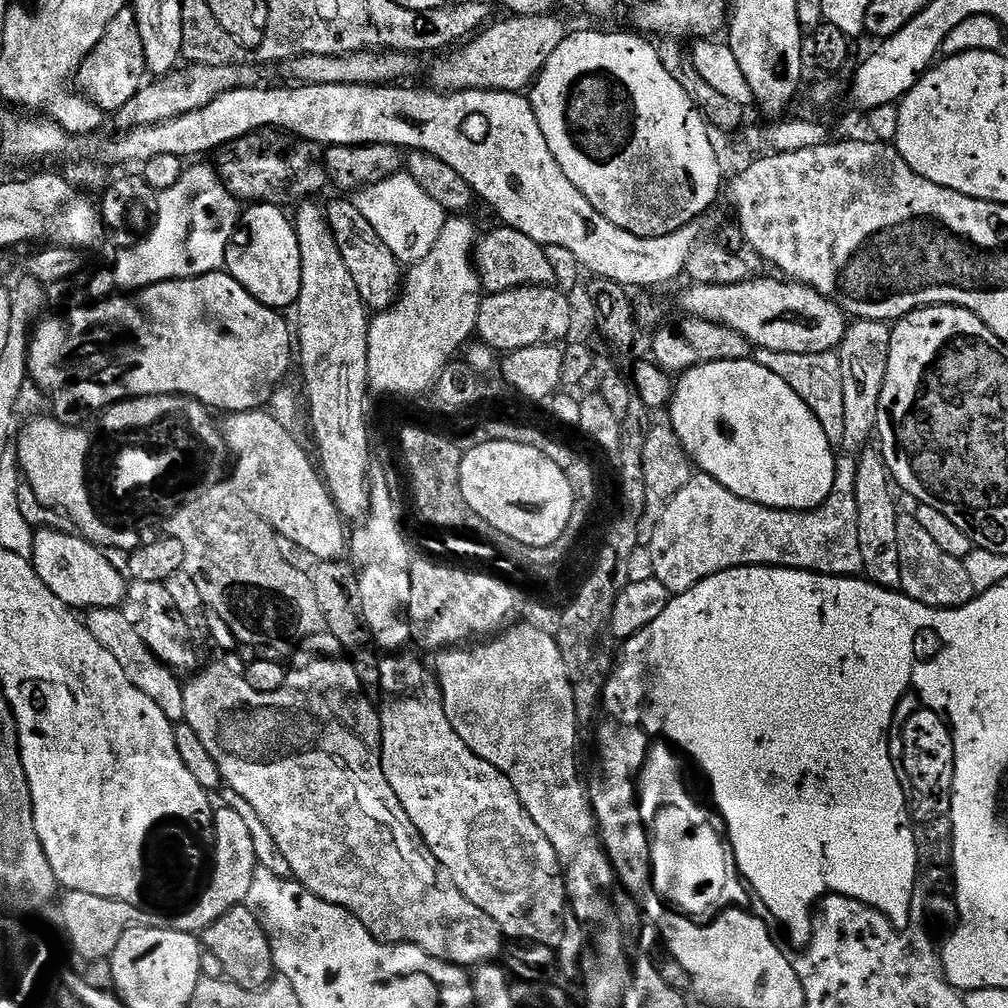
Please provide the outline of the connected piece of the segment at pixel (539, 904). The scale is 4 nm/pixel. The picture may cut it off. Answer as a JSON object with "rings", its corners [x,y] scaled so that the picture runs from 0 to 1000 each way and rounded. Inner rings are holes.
{"rings":[[[389,649],[378,654],[379,697],[377,708],[377,751],[383,776],[395,788],[395,796],[403,804],[407,815],[417,824],[421,838],[434,851],[448,849],[444,861],[448,864],[447,876],[474,903],[482,903],[500,924],[505,934],[525,933],[554,941],[559,929],[559,905],[564,900],[563,882],[556,864],[556,852],[550,839],[534,823],[530,812],[518,800],[506,772],[486,756],[474,752],[446,720],[442,712],[437,677],[417,655],[409,651]]]}

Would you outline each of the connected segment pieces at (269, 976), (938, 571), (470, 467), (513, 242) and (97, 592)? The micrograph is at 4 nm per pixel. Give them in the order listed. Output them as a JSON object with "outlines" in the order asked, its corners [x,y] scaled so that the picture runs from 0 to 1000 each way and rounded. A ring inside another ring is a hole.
{"outlines":[[[[245,899],[229,901],[216,915],[212,915],[200,926],[200,937],[205,944],[220,953],[223,969],[244,982],[254,984],[263,980],[275,967],[274,955],[268,942],[266,929],[258,917],[258,911]]],[[[907,510],[891,511],[891,558],[895,562],[893,583],[898,591],[924,603],[953,603],[969,590],[958,569],[955,555],[938,550]]],[[[482,438],[481,440],[473,439],[469,443],[460,448],[456,459],[456,481],[458,482],[458,494],[462,494],[462,502],[466,502],[466,506],[470,506],[470,510],[474,510],[474,514],[478,514],[486,522],[490,522],[490,526],[498,526],[498,530],[510,534],[510,538],[518,538],[522,542],[530,544],[546,543],[562,526],[563,519],[565,518],[566,507],[569,506],[569,486],[565,484],[565,477],[559,466],[552,462],[542,450],[536,449],[528,442],[515,441],[514,438]]],[[[495,224],[489,230],[475,235],[470,247],[470,261],[472,270],[476,273],[476,284],[481,291],[501,290],[511,286],[525,286],[526,284],[548,284],[552,276],[546,259],[542,256],[540,243],[530,240],[530,236],[522,236],[514,228],[503,224]]],[[[66,526],[36,528],[34,546],[30,555],[38,573],[55,591],[62,593],[62,597],[72,605],[80,605],[79,603],[83,603],[82,605],[118,604],[123,598],[123,590],[127,587],[124,568],[120,564],[119,568],[103,553],[106,551],[96,541],[84,536],[78,530],[68,528]]]]}

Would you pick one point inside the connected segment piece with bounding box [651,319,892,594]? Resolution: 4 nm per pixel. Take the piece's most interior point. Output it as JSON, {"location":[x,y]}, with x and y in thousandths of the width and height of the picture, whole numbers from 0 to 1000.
{"location":[698,525]}

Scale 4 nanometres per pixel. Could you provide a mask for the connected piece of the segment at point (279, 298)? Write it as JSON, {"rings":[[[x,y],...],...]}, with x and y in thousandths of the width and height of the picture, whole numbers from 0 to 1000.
{"rings":[[[250,202],[240,211],[228,240],[225,242],[223,269],[233,276],[236,281],[266,306],[283,308],[291,305],[299,290],[299,248],[296,247],[296,236],[293,221],[281,211],[277,203]]]}

